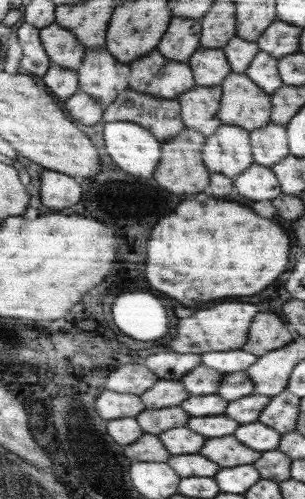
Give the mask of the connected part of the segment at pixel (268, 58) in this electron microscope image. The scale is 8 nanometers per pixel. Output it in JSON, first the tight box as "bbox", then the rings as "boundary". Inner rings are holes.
{"bbox":[245,51,283,93],"boundary":[[[259,51],[254,56],[245,74],[258,86],[261,86],[266,93],[274,93],[283,85],[282,78],[278,73],[278,60],[266,51]]]}

